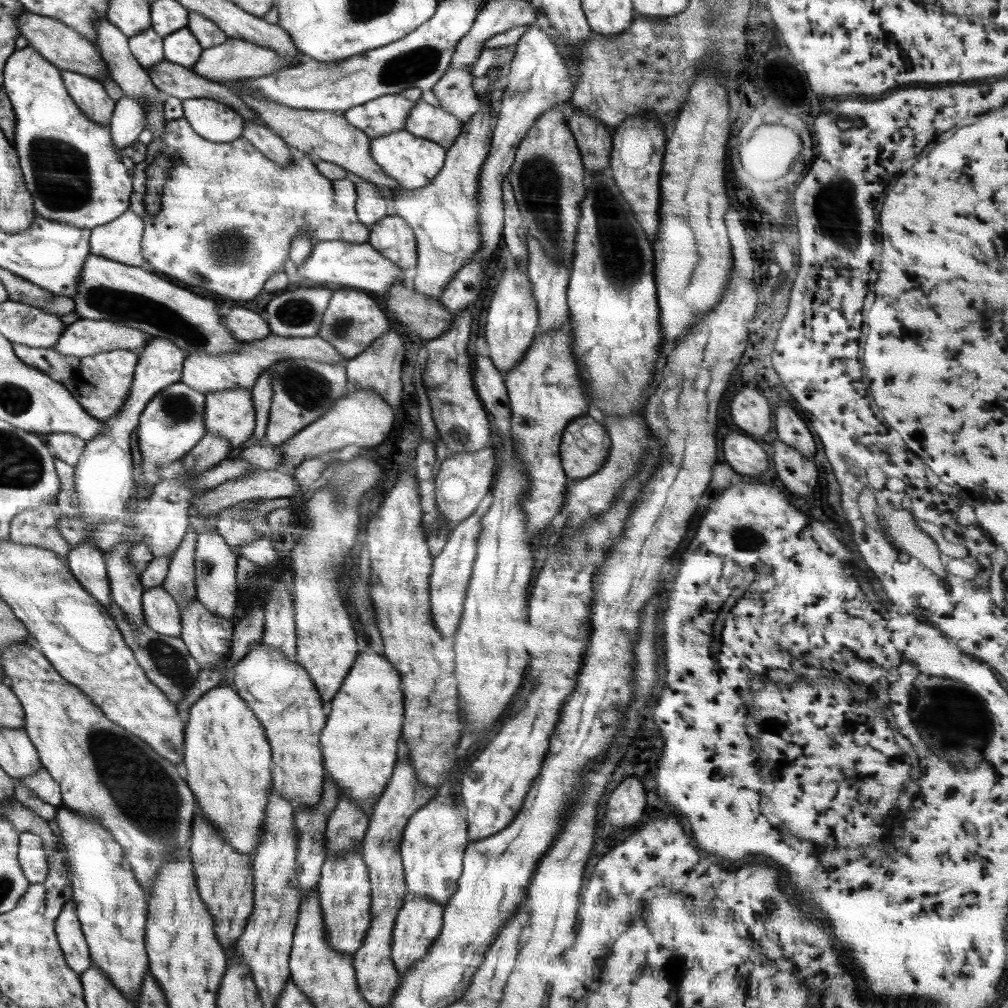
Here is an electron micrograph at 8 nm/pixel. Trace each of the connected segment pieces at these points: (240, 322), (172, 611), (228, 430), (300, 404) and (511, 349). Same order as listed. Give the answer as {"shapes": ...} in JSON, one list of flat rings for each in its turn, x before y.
{"shapes":[[[232,308,223,316,224,328,240,342,262,340,271,334,269,324,248,308]],[[154,586,143,595,146,625,164,636,178,638,182,631,182,613,175,598,162,586]],[[241,388,206,393,206,432,227,438,231,448,248,442,256,422,252,397,251,390]],[[298,358,278,360,272,364,273,395,269,410,269,419,264,438,259,442,266,445,283,445,289,438,298,434,305,426,312,424,344,396,350,389,347,370,344,364,326,364]],[[509,260,506,272,494,291,487,314,485,338,488,342,488,356,492,359,503,379,525,356,537,335,538,309,532,294,532,285,526,266,519,266]]]}

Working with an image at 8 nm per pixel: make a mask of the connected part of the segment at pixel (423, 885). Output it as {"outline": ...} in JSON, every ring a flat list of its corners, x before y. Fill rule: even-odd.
{"outline":[[441,792,420,811,414,813,404,827,400,845,407,892,425,896,444,907,456,892,463,869,463,854,469,845,467,820,458,811,454,801]]}

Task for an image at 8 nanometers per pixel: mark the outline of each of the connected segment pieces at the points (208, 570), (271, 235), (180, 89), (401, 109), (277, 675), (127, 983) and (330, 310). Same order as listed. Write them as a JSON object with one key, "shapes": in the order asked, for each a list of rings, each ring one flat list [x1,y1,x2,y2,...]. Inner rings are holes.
{"shapes":[[[206,520,206,524,209,524,211,529,198,533,198,540,196,540,196,554,194,554,194,559,196,559,196,595,194,598,216,616,226,620,235,620,234,609,237,605,235,582,237,561,240,556,234,554,222,536,217,534,213,520]],[[184,118,170,120,170,122,166,121,166,124,164,124,163,139,161,141,152,140,147,144,146,157,141,163,135,164,133,176,136,180,136,192,132,192,132,204,129,209,138,216,143,217,144,224,146,225,146,230,143,232,142,255,149,263,154,265,156,272,163,272,163,274,168,274,168,276,172,276,172,278,176,278,176,280,180,280,180,282,192,284,192,286,200,286,200,288,212,290,212,292,222,294,222,296,226,296,226,298,234,298,234,300,252,300,252,298,256,298,258,294,261,294,268,277,284,269,284,262,286,262,286,259,289,257,291,242,293,241,293,238,301,234,301,232,307,232,307,234,309,234,310,242,313,245,317,242,322,242,323,240,340,240,349,243,362,244,367,243,369,239,370,228,365,224,362,224,358,220,356,214,356,186,350,177,329,177,320,174,316,168,315,159,306,154,303,154,302,157,297,159,294,157,290,164,280,166,273,160,270,160,267,156,264,156,260,150,252,143,248,142,243,136,236,140,232,140,232,142,229,142,228,144,218,144,206,140,192,131,189,123],[160,153,178,159,174,161,173,167,169,170,169,174,167,174,162,194,161,209,156,214,148,214,143,205,144,196,146,196,145,168,149,164,152,164,153,158]],[[163,61,158,66,148,68,147,74,154,86,168,96,176,97,180,101,196,98,218,100,222,104,230,106,232,111,238,112,241,117,244,117,244,120,260,122,264,125,262,119,225,83,202,78,191,68]],[[401,93,386,94,348,108,342,116,352,127,362,130,366,137,374,140,405,128,406,119,417,100,404,98]],[[261,640,254,645,243,659,234,666,230,677,238,696,246,702,264,727,266,738,271,746,271,781,272,788,285,799,290,799,296,808,314,809,323,793,326,772,323,767,320,735,325,727,327,716,324,715,323,702,310,675,279,650,268,648]],[[63,803,56,808,54,820,61,830,59,839,65,844,68,868,72,871,73,900,90,945,91,964,102,970,123,996,138,1006,149,959,146,956,146,892,138,884,123,845,98,820,84,819]],[[338,290,331,294,317,336,332,344,346,360,350,360,366,350,376,338,390,332,388,322,386,314,370,295,356,290]]]}

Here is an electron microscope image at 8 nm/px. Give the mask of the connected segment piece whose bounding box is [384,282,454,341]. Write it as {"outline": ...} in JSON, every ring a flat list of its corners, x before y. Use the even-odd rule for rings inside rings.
{"outline":[[402,282,393,284,384,297,390,313,424,341,444,335,451,327,454,315,439,300,408,289]]}

